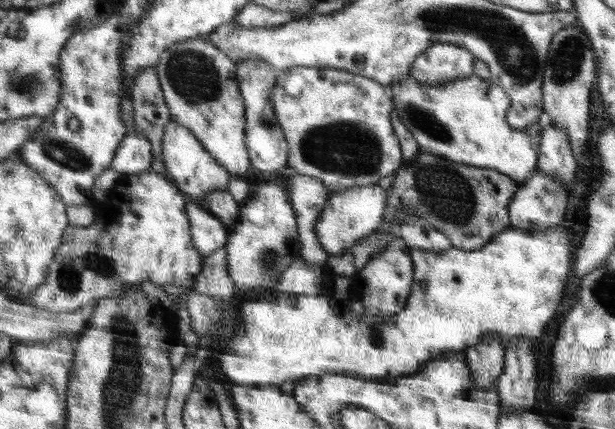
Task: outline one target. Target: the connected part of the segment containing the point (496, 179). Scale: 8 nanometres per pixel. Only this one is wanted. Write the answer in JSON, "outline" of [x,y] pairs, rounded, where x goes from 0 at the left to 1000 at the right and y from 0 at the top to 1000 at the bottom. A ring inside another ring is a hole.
{"outline":[[[681,352],[681,361],[668,375],[649,389],[649,406],[641,406],[639,431],[629,441],[631,483],[624,494],[621,527],[610,543],[636,531],[636,513],[641,497],[650,492],[650,510],[662,501],[681,501],[694,513],[704,531],[717,536],[727,555],[733,557],[735,576],[754,576],[759,583],[779,583],[792,573],[798,557],[808,552],[816,538],[831,531],[831,503],[828,485],[834,473],[834,459],[847,431],[841,429],[831,410],[818,408],[818,401],[795,389],[769,389],[746,385],[746,380],[720,371],[704,357]]]}

